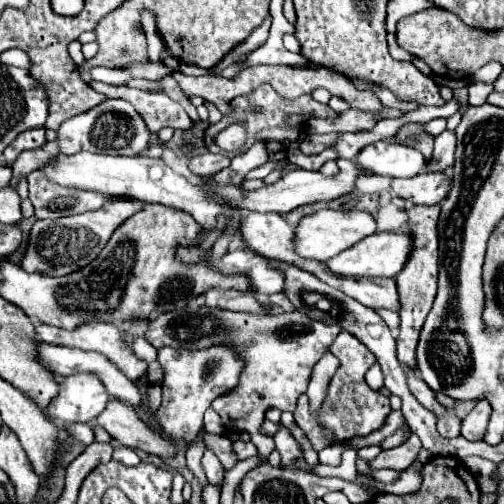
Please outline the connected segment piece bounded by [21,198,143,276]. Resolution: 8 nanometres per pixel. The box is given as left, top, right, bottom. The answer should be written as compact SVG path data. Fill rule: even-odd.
M109 198L105 206L95 212L85 212L59 220L37 220L29 236L29 248L21 262L21 268L45 276L67 276L93 262L107 244L107 240L111 238L111 234L127 218L131 218L131 214L137 214L141 208L143 202L135 202L127 198Z

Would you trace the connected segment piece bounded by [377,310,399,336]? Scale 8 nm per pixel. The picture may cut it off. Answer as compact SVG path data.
M377 310L377 314L387 322L387 326L393 332L393 336L397 336L397 328L399 328L399 316L397 316L397 312L393 312L393 310Z

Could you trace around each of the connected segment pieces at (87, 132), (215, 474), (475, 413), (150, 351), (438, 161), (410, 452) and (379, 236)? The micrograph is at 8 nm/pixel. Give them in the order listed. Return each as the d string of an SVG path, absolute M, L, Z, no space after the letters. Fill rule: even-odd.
M107 100L99 106L65 120L57 130L57 142L61 154L77 154L77 152L95 152L95 154L119 154L119 156L135 156L149 144L149 130L139 116L139 112L125 100Z
M207 448L205 454L203 454L203 468L205 468L205 474L207 474L207 480L215 486L223 486L223 480L225 480L225 470L221 466L221 462L217 460L217 456Z
M479 400L475 404L475 408L463 420L461 436L467 438L467 440L483 440L483 434L485 434L485 428L487 428L489 422L489 414L491 414L489 402L487 400Z
M143 336L133 342L133 352L135 352L137 358L141 358L145 362L153 362L157 358L157 350Z
M445 130L435 137L433 156L425 172L439 172L453 166L453 154L455 154L455 134Z
M411 434L411 438L397 446L397 448L391 448L391 450L383 450L373 462L371 462L371 468L373 470L391 468L391 470L397 470L397 472L403 472L407 470L413 462L415 462L415 456L417 452L421 450L421 442L419 442L419 436L417 434Z
M405 230L405 232L375 232L367 238L363 238L357 246L351 246L351 248L343 250L341 254L337 254L335 258L327 260L325 264L339 276L353 276L353 278L385 276L385 278L393 278L407 264L411 250L413 250L413 236L409 230Z

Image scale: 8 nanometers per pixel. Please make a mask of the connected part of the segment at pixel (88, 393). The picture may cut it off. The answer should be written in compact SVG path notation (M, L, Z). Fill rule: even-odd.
M71 374L61 380L59 396L49 414L59 426L95 420L107 406L109 394L95 374Z

